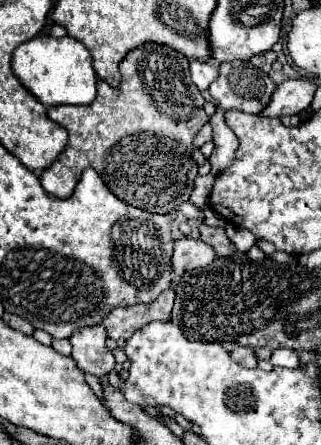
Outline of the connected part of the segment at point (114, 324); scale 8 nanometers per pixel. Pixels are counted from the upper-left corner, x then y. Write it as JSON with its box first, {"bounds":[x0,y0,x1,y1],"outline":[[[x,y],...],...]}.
{"bounds":[103,288,175,342],"outline":[[[169,288],[151,304],[115,308],[103,320],[103,326],[107,328],[109,338],[113,338],[117,342],[127,342],[129,334],[133,334],[141,326],[145,326],[149,322],[155,322],[155,320],[167,322],[169,316],[171,316],[173,300],[175,300],[175,292],[173,292],[173,288]]]}

